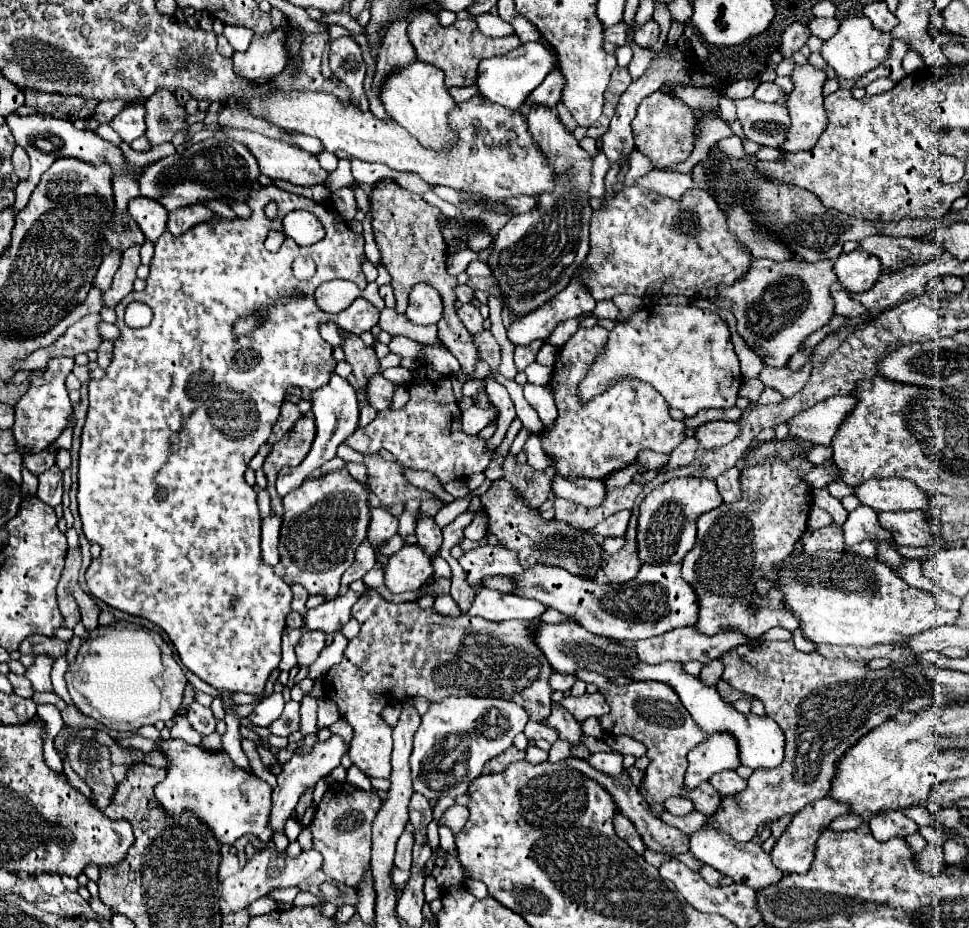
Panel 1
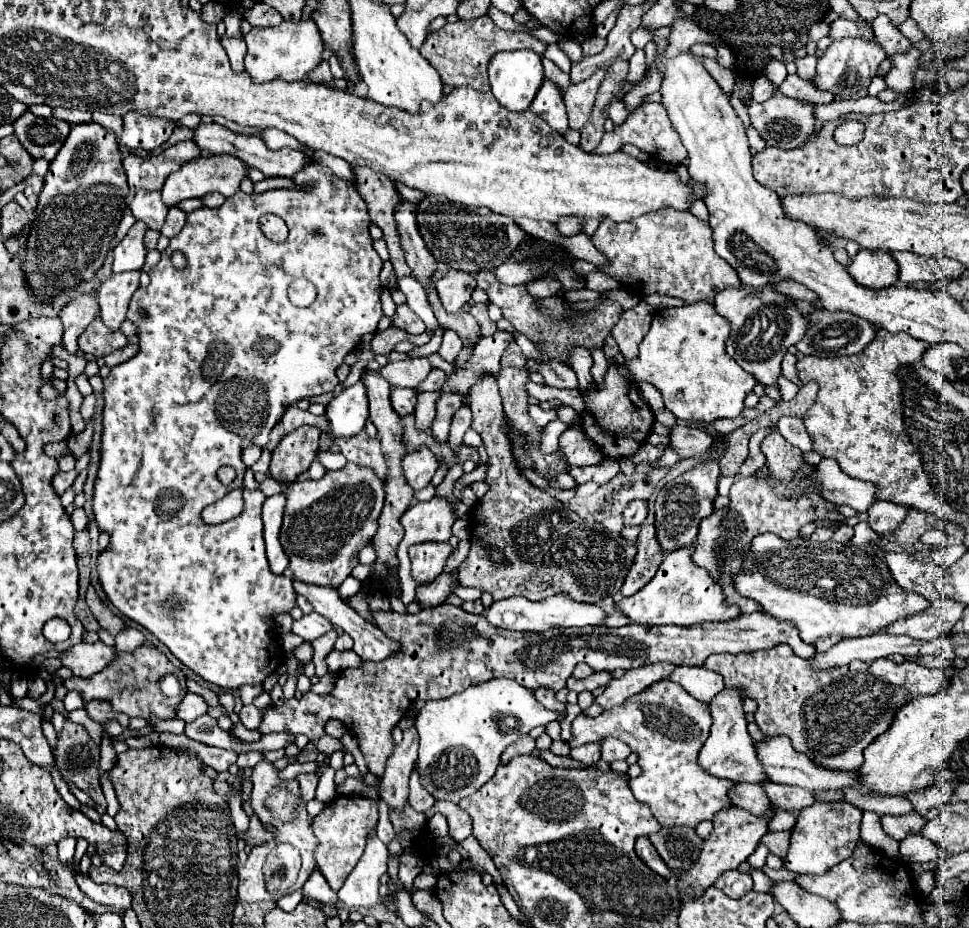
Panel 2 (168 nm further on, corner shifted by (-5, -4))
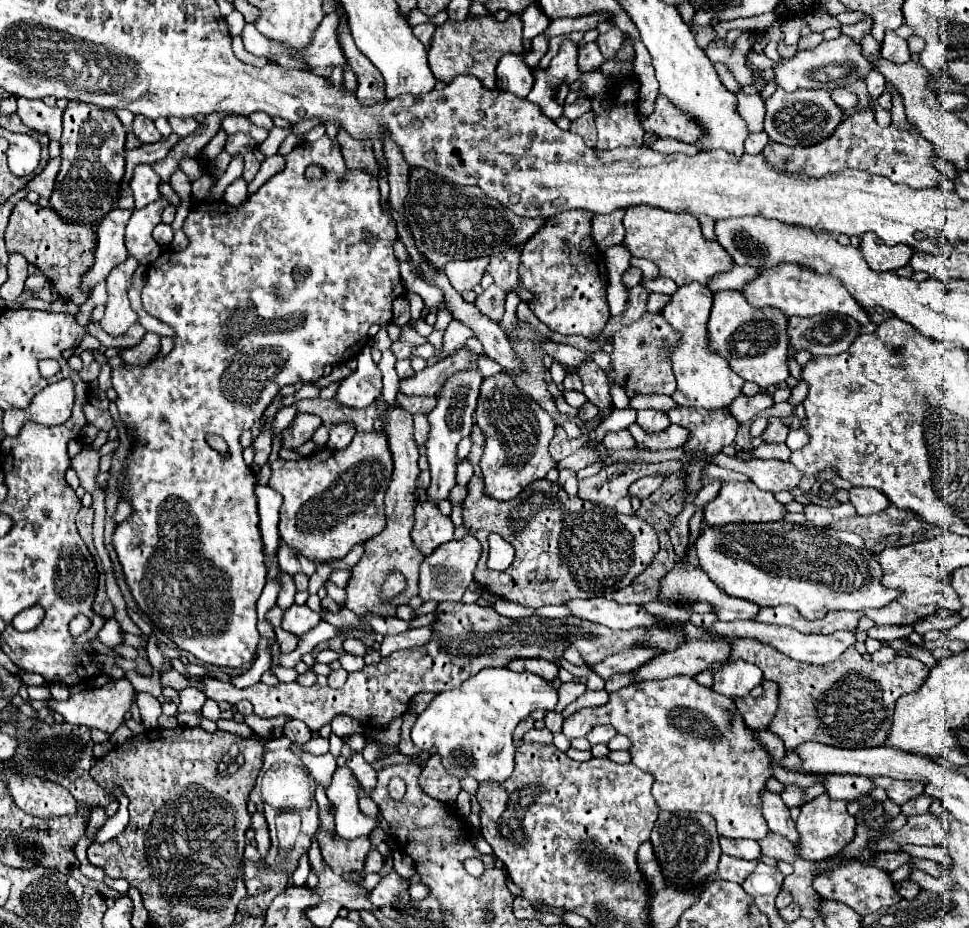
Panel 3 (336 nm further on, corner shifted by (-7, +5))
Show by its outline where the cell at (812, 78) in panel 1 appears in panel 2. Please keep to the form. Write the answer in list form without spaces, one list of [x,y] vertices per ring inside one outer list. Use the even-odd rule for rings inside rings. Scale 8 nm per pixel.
[[[804,56],[800,60],[796,60],[796,66],[798,66],[798,76],[806,82],[814,80],[816,78],[816,62],[818,62],[818,56]]]

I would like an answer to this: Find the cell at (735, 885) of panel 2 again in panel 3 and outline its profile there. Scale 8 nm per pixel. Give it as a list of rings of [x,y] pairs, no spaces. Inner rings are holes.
[[[722,855],[720,857],[720,867],[718,867],[718,877],[734,883],[744,883],[744,879],[756,869],[758,861],[746,861],[738,859],[732,855]]]

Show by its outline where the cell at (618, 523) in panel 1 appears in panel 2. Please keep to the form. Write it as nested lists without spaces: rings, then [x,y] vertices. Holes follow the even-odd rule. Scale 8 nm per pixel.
[[[636,500],[636,502],[630,502],[630,506],[622,512],[624,526],[640,526],[640,524],[642,524],[642,520],[646,518],[646,514],[648,514],[646,500]]]

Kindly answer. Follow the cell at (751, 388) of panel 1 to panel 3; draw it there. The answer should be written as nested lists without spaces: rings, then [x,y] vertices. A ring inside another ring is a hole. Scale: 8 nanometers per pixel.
[[[756,393],[756,395],[752,395],[752,397],[746,397],[746,395],[740,395],[740,397],[736,397],[736,401],[728,407],[730,409],[730,413],[738,419],[738,421],[750,421],[750,419],[754,419],[760,411],[764,411],[764,409],[768,409],[768,407],[772,407],[772,397],[768,397],[766,393]]]

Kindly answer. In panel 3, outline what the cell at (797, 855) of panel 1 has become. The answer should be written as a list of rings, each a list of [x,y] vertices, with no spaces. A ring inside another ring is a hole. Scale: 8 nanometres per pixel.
[[[820,795],[814,801],[802,805],[802,813],[796,821],[796,827],[800,833],[798,851],[806,861],[822,861],[838,855],[856,835],[856,819],[846,811],[846,803],[832,801],[826,795]]]

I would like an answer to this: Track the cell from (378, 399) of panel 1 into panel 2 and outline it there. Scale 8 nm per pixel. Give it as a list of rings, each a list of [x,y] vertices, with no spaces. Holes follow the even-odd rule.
[[[392,388],[390,392],[390,402],[396,414],[406,416],[410,412],[414,412],[416,406],[416,392],[412,388]]]

